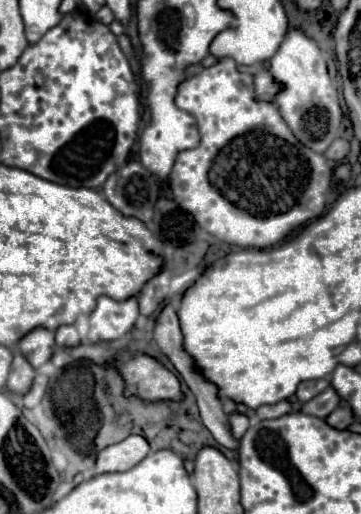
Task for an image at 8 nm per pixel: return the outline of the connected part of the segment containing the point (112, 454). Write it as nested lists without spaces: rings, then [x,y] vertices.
[[[129,436],[123,442],[107,446],[97,454],[95,474],[125,472],[139,464],[149,454],[149,444],[143,436]]]

